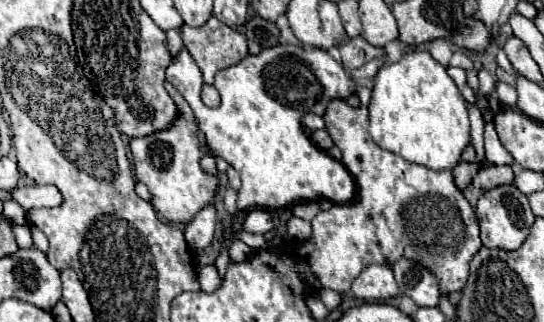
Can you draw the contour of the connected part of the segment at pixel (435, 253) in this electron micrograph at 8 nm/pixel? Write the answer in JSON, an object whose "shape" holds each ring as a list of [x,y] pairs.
{"shape":[[[334,98],[328,102],[322,118],[326,122],[326,130],[332,136],[334,144],[342,150],[344,166],[358,180],[358,198],[354,200],[354,204],[336,204],[326,212],[318,212],[312,220],[312,236],[296,246],[297,254],[302,256],[302,260],[306,260],[308,272],[312,274],[312,282],[316,282],[316,288],[346,292],[350,290],[354,278],[366,266],[370,264],[392,266],[400,258],[410,258],[426,266],[436,276],[442,295],[462,290],[468,280],[468,264],[482,244],[480,244],[480,226],[476,212],[466,200],[466,196],[454,184],[452,172],[450,170],[434,172],[426,166],[408,162],[402,156],[396,156],[374,144],[368,134],[366,106],[352,108],[346,100]]]}

